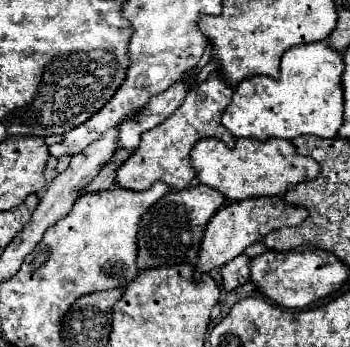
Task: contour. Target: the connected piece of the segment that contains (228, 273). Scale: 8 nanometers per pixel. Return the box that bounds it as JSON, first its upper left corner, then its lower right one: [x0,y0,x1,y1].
[221,255,251,291]

